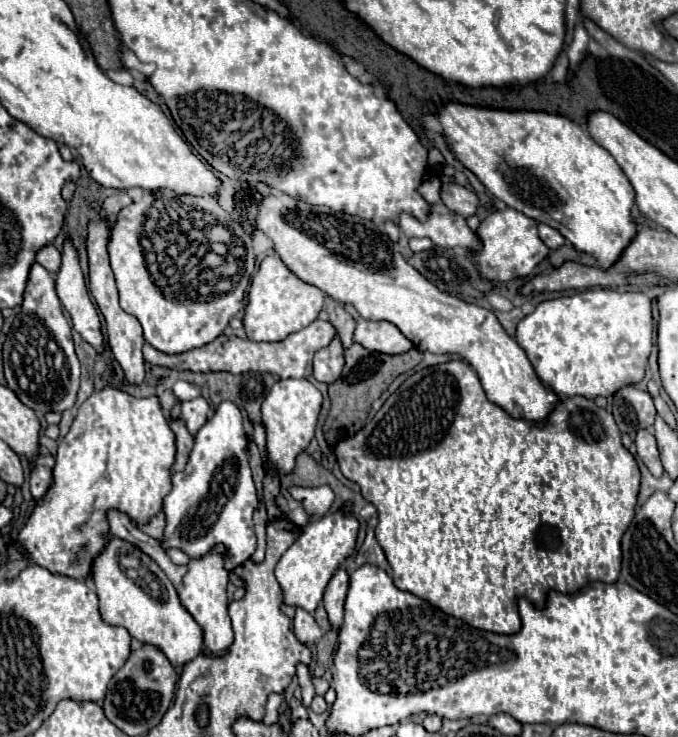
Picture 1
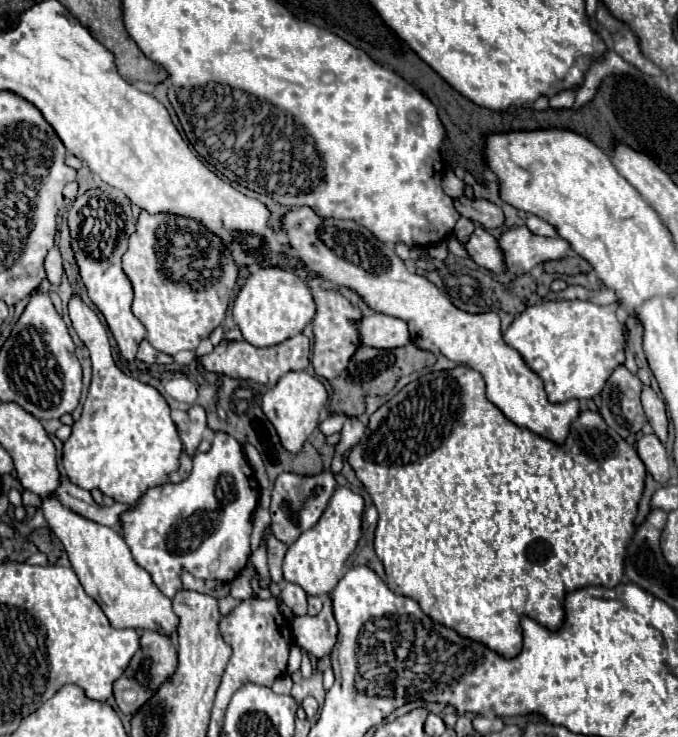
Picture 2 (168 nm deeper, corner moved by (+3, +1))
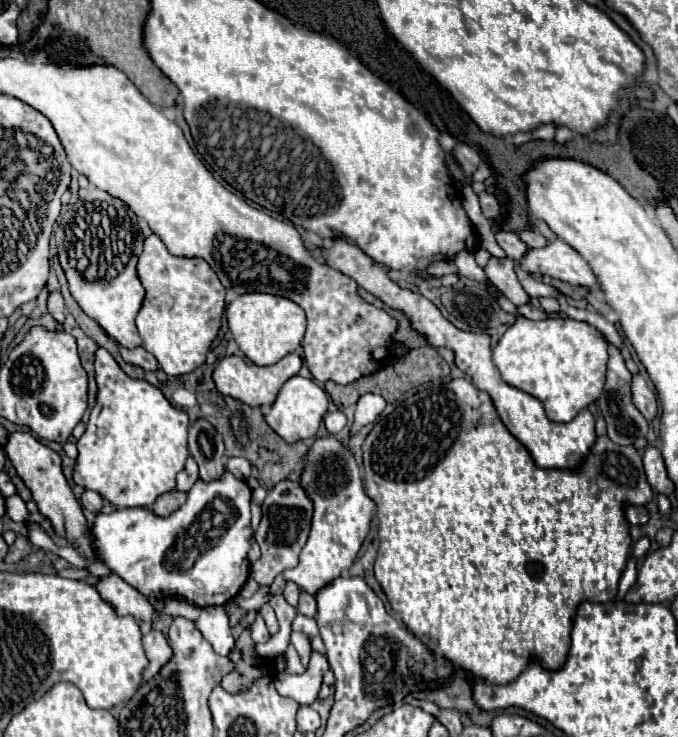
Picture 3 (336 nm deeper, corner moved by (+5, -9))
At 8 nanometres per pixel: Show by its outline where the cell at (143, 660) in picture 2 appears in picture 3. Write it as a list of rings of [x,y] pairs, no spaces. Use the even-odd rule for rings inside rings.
[[[150,630],[144,638],[144,650],[146,650],[146,656],[150,660],[150,664],[144,668],[142,672],[142,682],[148,682],[150,678],[154,678],[162,666],[172,658],[172,648],[168,646],[166,638],[162,632],[156,632],[156,630]]]

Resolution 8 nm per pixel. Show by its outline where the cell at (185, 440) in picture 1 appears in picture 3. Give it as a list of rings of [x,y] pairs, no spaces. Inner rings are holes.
[[[170,490],[166,494],[162,494],[154,504],[152,504],[152,510],[160,516],[168,516],[172,510],[180,508],[180,504],[186,500],[186,492],[180,492],[180,490]]]

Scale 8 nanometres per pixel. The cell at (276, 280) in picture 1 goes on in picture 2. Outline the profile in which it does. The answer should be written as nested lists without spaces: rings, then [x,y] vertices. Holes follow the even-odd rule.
[[[260,268],[254,274],[248,276],[244,286],[240,288],[236,300],[234,300],[234,322],[238,324],[242,336],[252,346],[274,346],[280,344],[304,330],[306,324],[316,314],[316,304],[310,294],[310,288],[306,282],[282,268]]]

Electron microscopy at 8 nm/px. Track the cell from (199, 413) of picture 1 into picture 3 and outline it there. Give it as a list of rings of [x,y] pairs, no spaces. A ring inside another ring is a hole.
[[[190,456],[190,458],[186,460],[184,470],[176,476],[176,490],[188,492],[188,490],[192,488],[192,484],[196,482],[196,478],[198,478],[198,464],[196,464],[196,460]]]

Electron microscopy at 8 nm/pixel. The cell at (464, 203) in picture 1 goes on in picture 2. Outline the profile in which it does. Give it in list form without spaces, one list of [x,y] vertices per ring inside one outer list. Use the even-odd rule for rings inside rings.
[[[466,196],[454,200],[456,210],[466,216],[468,220],[480,222],[484,228],[502,228],[504,226],[504,212],[488,202],[488,200],[470,200]]]

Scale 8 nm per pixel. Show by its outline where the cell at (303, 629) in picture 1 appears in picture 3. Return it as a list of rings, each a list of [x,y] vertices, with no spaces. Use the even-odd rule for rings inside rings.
[[[288,582],[286,588],[284,588],[284,598],[290,606],[298,606],[298,596],[300,596],[300,588],[294,584],[294,582]]]

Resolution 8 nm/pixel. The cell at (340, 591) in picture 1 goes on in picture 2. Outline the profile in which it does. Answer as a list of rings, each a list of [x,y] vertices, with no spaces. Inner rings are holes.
[[[330,598],[324,602],[324,608],[320,610],[318,616],[298,618],[290,624],[290,630],[292,630],[292,640],[296,640],[296,644],[302,646],[314,658],[320,660],[330,656],[338,634]]]

